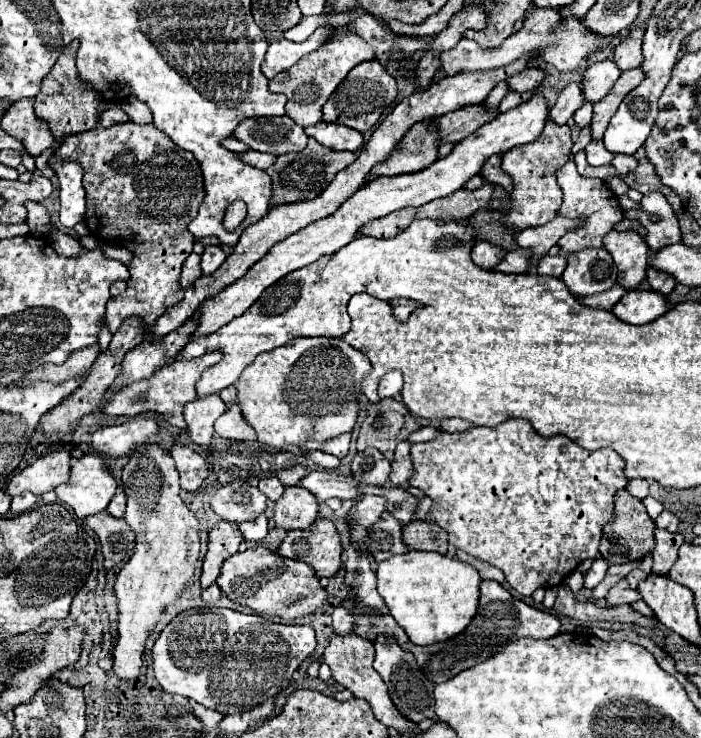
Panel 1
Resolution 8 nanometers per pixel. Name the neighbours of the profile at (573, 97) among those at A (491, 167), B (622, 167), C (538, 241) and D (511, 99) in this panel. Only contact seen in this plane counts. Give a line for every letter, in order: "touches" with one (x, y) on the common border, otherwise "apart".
A: apart
B: apart
C: apart
D: apart

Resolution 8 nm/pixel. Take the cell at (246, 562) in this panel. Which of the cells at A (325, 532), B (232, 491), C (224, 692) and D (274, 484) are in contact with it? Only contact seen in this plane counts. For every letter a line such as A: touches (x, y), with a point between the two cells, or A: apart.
A: touches (300, 561)
B: apart
C: touches (262, 615)
D: apart

